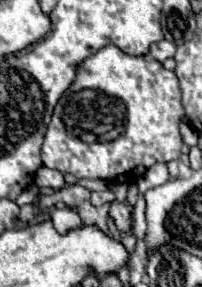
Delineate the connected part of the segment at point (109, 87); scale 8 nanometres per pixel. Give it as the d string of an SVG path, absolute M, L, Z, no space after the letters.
M104 46L100 48L96 54L88 56L82 64L76 66L76 80L70 84L70 88L62 94L62 98L58 100L54 114L52 114L52 122L48 124L48 132L44 138L44 146L42 146L42 162L48 168L54 168L62 174L74 174L76 178L100 178L106 182L124 182L130 184L132 180L138 180L150 166L154 166L156 162L170 162L180 158L180 148L182 148L182 136L178 130L180 118L184 116L184 108L180 102L180 88L178 88L178 78L174 72L166 70L158 60L148 58L148 56L130 56L126 52L122 52L118 46Z

